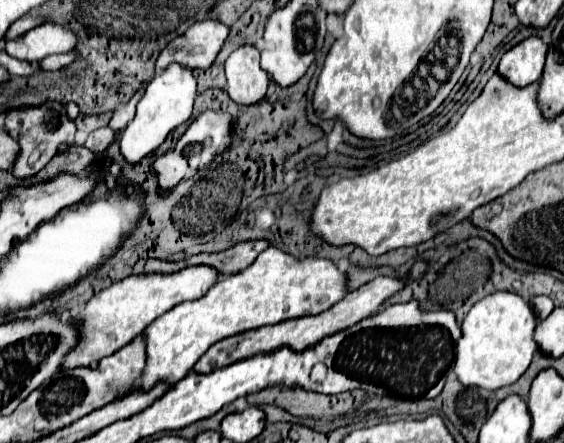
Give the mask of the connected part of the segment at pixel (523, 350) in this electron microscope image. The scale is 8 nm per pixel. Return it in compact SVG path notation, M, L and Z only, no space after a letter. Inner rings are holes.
M492 293L480 299L462 321L462 337L456 341L454 373L464 387L480 387L496 391L516 383L528 369L536 343L532 339L536 315L528 301L516 293Z

